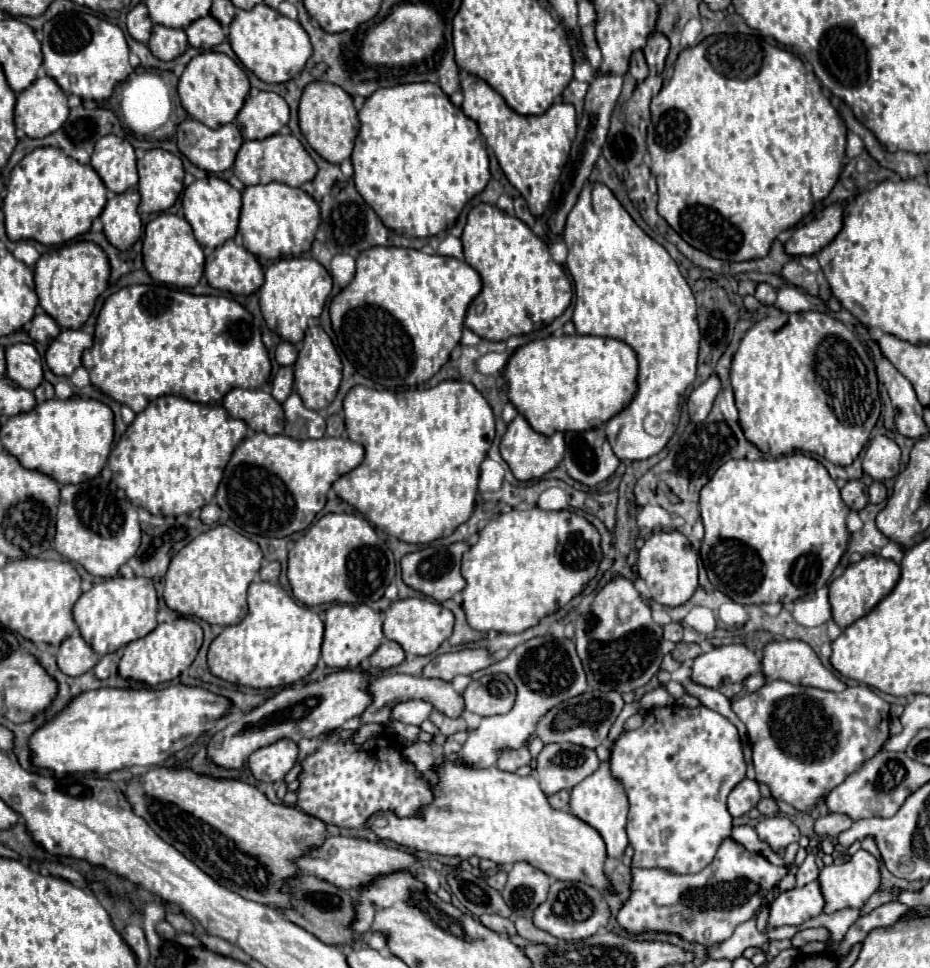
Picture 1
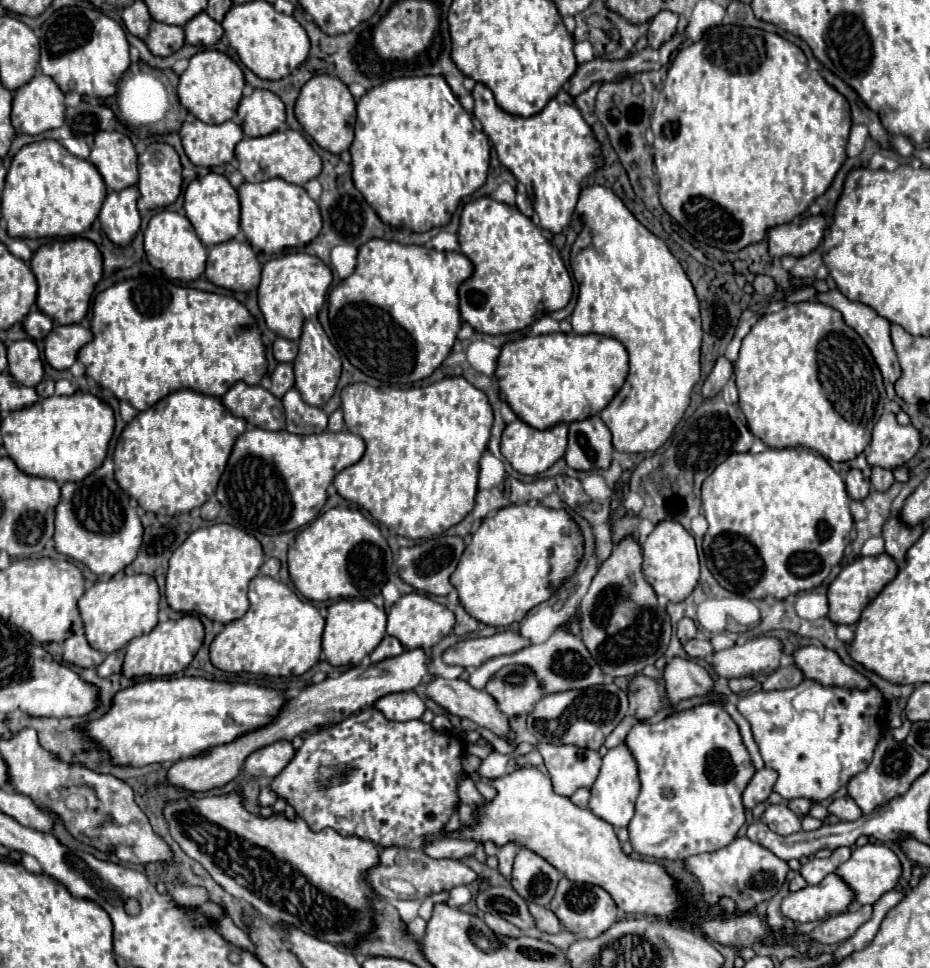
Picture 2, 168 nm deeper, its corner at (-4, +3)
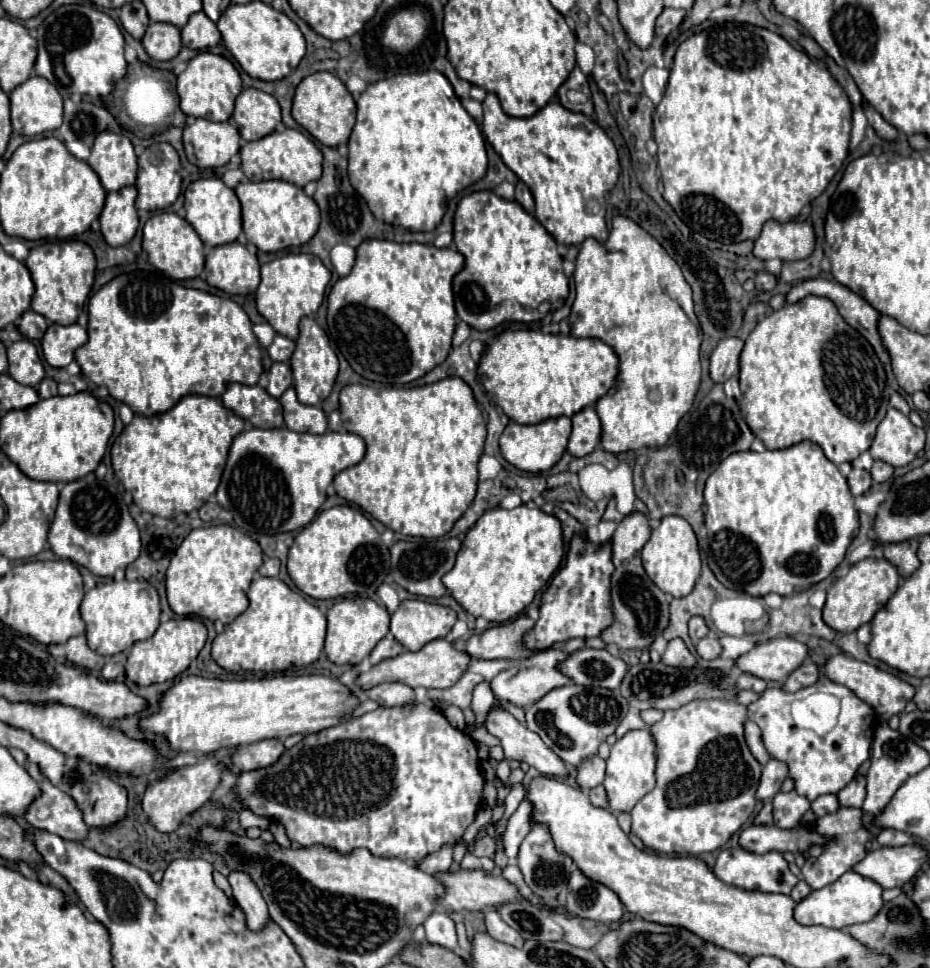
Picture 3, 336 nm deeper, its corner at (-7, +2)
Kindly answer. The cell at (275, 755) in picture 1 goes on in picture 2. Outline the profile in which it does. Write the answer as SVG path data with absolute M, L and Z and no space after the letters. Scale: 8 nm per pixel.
M280 740L252 752L244 762L244 770L256 778L266 776L274 778L284 770L284 766L288 764L288 760L292 760L292 756L294 756L292 744L288 740Z

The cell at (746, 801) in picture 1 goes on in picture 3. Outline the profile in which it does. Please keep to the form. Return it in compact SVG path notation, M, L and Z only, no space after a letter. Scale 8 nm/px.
M771 759L763 767L763 775L761 775L761 781L759 781L755 797L761 799L761 801L773 799L775 793L779 793L781 783L785 781L785 777L787 777L787 765L781 763L781 761L777 761L777 759Z

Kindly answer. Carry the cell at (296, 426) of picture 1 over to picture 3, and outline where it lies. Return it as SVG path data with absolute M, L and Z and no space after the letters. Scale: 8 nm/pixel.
M289 387L279 401L283 405L287 429L297 433L319 433L319 435L327 431L327 415L323 413L323 409L299 403L293 387Z

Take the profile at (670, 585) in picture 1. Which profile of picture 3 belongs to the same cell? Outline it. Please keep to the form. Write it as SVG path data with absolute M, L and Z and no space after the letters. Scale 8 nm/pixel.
M663 517L661 525L651 531L651 539L643 547L643 567L649 579L663 591L673 597L685 597L695 587L695 581L701 573L701 557L697 547L697 537L691 525L683 517Z

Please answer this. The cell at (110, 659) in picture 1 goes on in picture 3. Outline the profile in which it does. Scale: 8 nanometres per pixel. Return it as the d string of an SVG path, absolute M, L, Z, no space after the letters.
M127 651L117 653L113 657L107 657L107 663L103 667L103 677L105 679L117 679L117 677L121 677L125 661L127 661Z

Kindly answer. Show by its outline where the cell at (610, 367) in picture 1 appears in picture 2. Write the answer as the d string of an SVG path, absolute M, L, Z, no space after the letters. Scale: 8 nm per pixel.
M546 334L546 336L524 336L516 342L506 342L500 350L496 372L498 376L498 388L504 392L508 406L512 412L532 428L544 430L558 422L574 422L574 420L586 420L588 416L594 416L612 400L612 396L620 390L620 384L624 384L628 374L628 352L626 348L608 336L596 336L596 334Z

